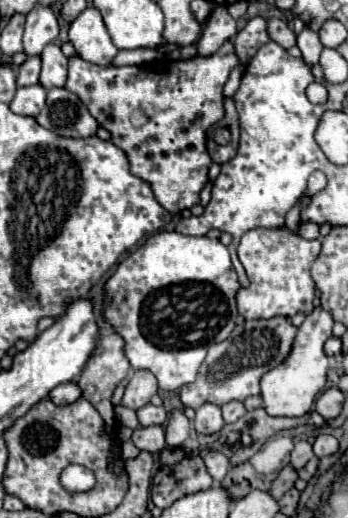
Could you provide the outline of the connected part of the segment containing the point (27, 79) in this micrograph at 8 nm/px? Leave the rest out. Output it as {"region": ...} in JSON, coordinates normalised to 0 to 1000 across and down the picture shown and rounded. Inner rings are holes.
{"region":[[[98,106],[98,110],[80,110],[80,114],[57,125],[46,160],[52,160],[52,168],[98,164],[98,160],[109,160],[109,145],[115,145],[115,110]]]}

